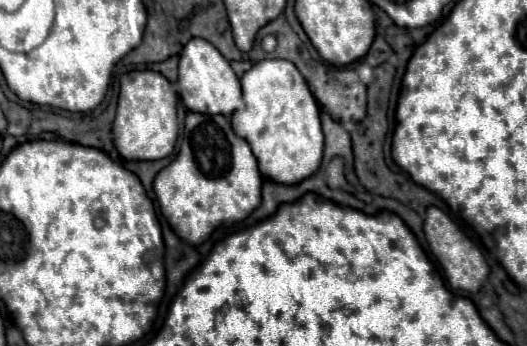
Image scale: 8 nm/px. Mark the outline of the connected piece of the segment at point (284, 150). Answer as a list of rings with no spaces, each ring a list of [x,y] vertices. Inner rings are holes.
[[[263,59],[245,71],[241,87],[245,107],[233,113],[231,125],[251,145],[261,175],[275,183],[293,185],[315,173],[323,157],[319,107],[297,67],[285,59]]]

